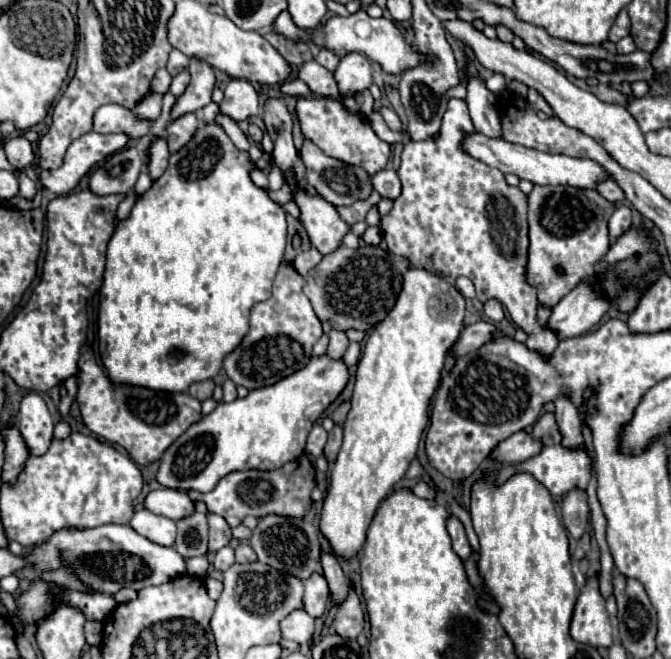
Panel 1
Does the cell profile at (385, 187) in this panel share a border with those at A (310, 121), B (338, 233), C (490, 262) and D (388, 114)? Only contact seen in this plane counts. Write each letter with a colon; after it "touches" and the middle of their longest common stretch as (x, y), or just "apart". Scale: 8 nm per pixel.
A: touches (378, 171)
B: apart
C: touches (400, 184)
D: apart

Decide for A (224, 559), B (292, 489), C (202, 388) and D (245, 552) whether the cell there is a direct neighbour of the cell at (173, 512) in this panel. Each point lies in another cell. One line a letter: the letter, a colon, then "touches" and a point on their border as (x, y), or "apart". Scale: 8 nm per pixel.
A: apart
B: touches (188, 495)
C: apart
D: apart

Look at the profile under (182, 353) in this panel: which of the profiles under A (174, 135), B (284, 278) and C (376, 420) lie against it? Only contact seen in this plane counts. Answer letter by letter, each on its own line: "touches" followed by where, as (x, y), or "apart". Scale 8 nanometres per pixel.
A: touches (194, 131)
B: touches (249, 314)
C: apart

